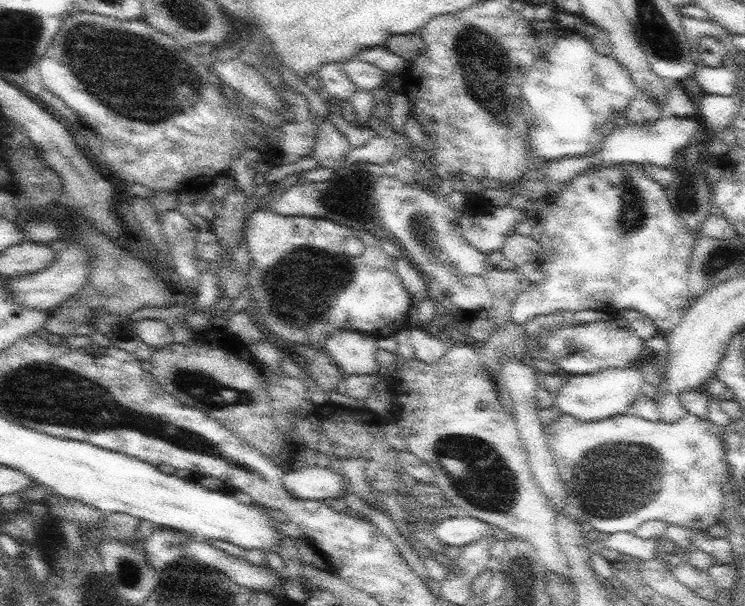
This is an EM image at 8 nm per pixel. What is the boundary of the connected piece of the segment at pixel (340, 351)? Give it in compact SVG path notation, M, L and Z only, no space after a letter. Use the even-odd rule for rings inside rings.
M354 330L334 332L323 348L345 376L376 374L380 378L376 358L379 347L373 336Z

